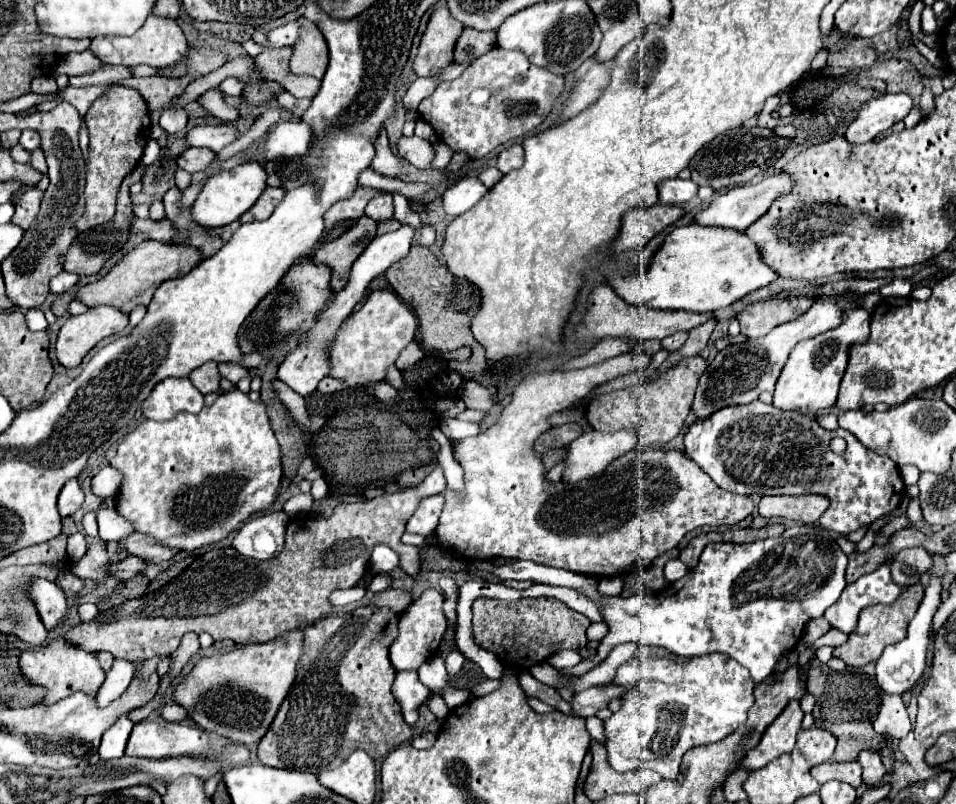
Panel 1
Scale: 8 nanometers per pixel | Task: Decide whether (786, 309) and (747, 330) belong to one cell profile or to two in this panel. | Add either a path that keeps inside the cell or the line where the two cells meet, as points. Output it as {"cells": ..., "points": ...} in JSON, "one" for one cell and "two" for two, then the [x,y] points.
{"cells":"one","points":[[765,313]]}

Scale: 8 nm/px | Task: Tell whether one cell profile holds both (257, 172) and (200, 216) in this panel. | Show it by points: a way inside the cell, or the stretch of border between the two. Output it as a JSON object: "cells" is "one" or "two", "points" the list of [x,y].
{"cells":"one","points":[[230,189]]}

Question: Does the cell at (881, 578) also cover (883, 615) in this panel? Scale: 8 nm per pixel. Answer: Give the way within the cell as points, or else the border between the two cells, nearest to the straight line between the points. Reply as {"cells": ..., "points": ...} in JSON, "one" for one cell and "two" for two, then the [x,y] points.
{"cells":"two","points":[[848,635],[857,627],[860,613],[865,608],[877,604],[894,604],[906,589]]}

